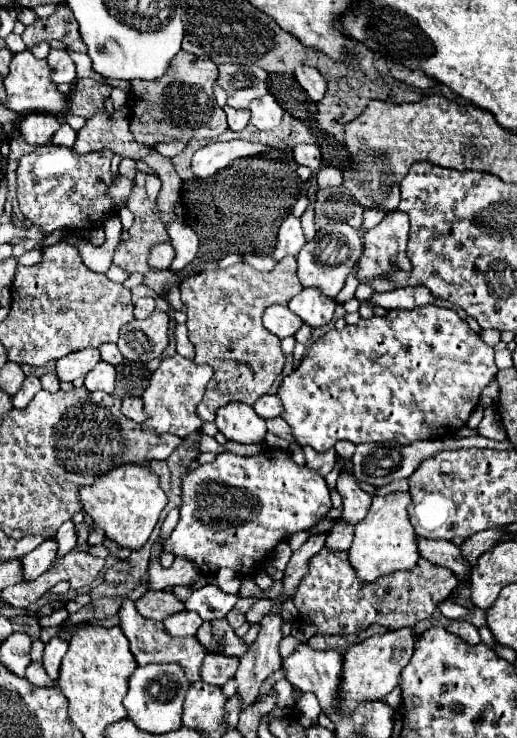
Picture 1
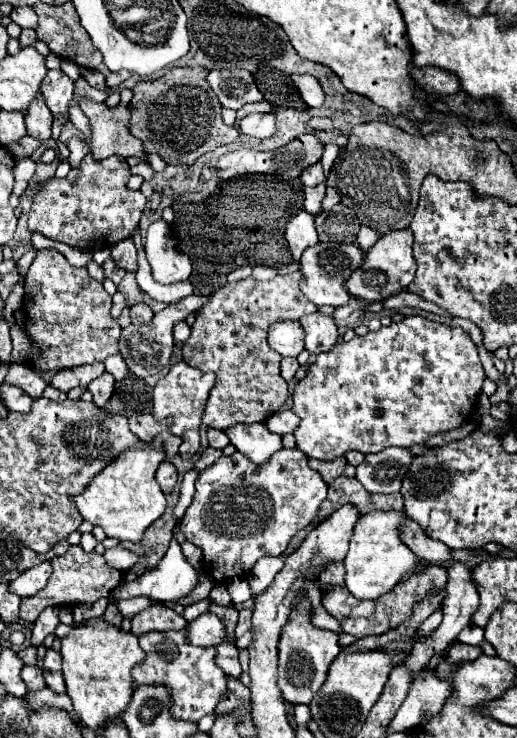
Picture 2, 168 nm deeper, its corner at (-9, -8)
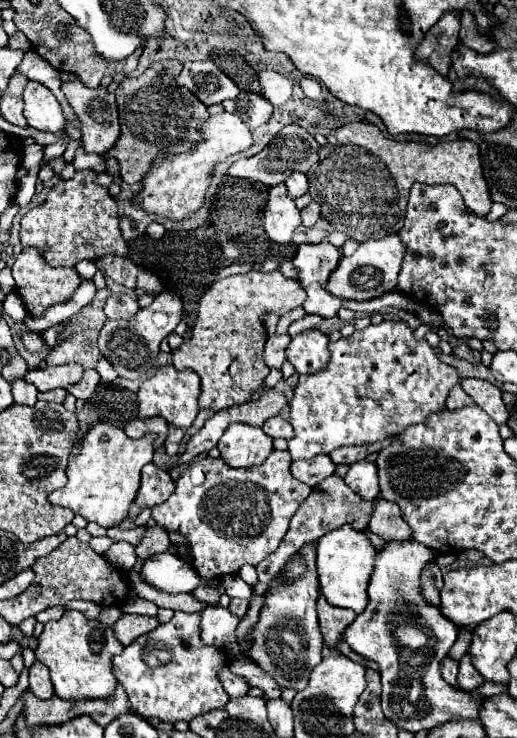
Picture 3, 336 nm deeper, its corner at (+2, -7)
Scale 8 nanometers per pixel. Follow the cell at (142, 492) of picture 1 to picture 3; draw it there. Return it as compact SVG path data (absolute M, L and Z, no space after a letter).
M97 423L69 457L67 485L49 493L49 501L59 507L69 507L75 515L99 523L105 529L119 525L139 491L143 465L153 459L153 441L155 435L129 439L123 429Z

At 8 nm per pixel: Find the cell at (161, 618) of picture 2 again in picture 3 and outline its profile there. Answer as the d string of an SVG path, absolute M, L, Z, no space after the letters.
M121 615L119 621L113 625L115 637L123 643L129 645L133 643L133 639L153 631L159 625L159 621L155 617L147 617L147 615Z

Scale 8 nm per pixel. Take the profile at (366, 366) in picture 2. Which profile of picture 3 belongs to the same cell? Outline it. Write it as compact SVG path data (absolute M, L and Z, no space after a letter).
M383 321L381 325L369 325L363 331L355 331L351 337L343 337L331 343L329 367L315 375L301 375L295 387L291 407L291 425L295 437L289 439L289 455L297 459L313 459L315 455L327 455L343 445L377 443L397 435L401 429L423 423L431 413L445 409L449 389L459 383L457 371L451 365L439 361L439 355L427 345L425 339L417 341L413 329L405 321Z

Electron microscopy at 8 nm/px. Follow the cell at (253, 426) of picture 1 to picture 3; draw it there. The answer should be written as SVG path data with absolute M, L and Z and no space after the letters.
M229 425L227 431L223 433L217 449L221 451L221 459L235 469L247 469L247 467L255 467L261 465L267 455L273 451L273 439L269 435L263 433L263 429L251 427L251 425Z

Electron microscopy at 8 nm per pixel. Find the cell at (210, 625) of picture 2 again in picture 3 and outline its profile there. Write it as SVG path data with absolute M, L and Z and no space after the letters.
M207 607L201 615L201 639L207 645L223 649L225 645L237 643L237 623L241 621L229 609Z

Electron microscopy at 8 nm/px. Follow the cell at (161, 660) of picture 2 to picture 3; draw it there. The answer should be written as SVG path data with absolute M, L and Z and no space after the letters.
M175 611L173 619L169 623L159 625L157 629L153 629L147 635L137 637L131 645L127 645L123 649L121 655L113 657L113 673L117 677L117 681L125 687L131 707L145 719L149 717L159 717L161 721L191 721L197 715L215 711L225 707L225 703L229 701L229 695L225 695L225 689L221 687L219 681L219 673L223 667L229 665L227 653L219 657L219 649L217 647L209 647L205 643L201 643L201 627L199 627L199 613L183 613L183 611Z

